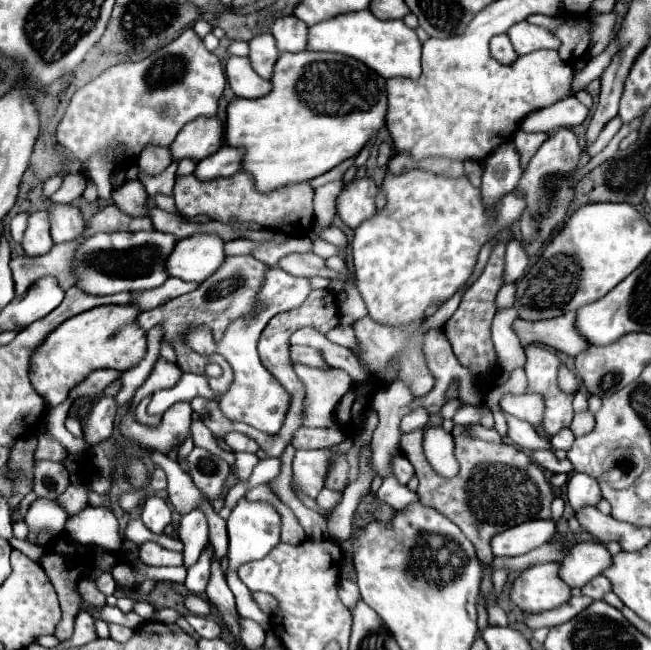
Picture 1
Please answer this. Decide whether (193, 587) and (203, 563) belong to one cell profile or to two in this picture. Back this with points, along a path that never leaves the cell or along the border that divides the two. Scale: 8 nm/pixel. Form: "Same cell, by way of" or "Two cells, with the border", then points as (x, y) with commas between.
Same cell, by way of (193, 584)

